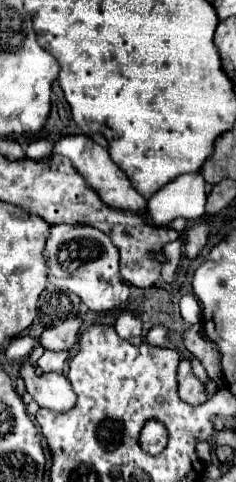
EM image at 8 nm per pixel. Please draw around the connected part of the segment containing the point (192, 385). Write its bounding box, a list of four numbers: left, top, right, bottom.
[178,358,206,406]

